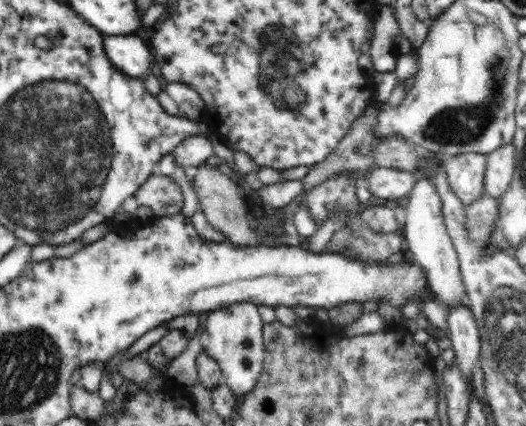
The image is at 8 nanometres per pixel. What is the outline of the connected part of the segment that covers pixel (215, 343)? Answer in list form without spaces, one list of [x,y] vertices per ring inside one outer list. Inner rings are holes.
[[[234,303],[210,311],[205,321],[204,352],[218,362],[223,384],[240,400],[254,389],[263,368],[263,321],[255,303]]]

